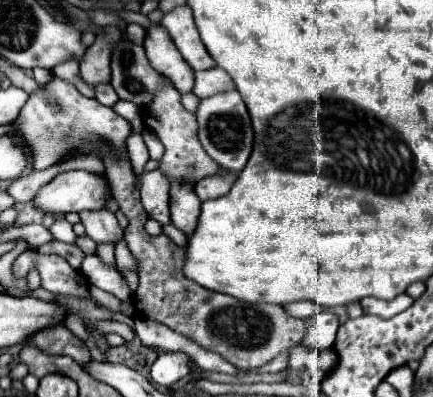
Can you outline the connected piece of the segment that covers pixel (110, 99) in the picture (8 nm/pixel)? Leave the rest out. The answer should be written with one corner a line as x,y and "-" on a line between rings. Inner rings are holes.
101,82
95,86
95,98
103,104
103,106
113,106
117,102
117,96
115,96
115,90
109,82

